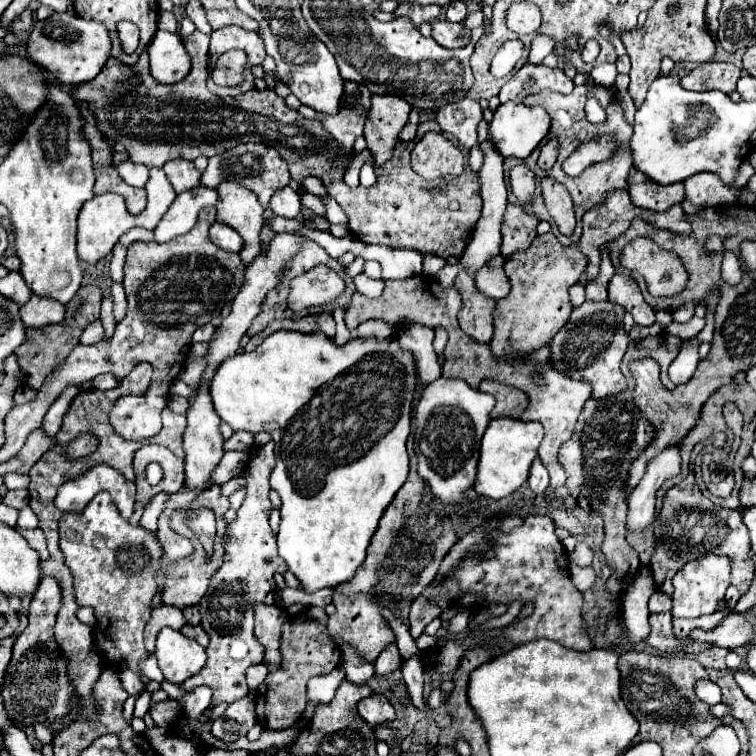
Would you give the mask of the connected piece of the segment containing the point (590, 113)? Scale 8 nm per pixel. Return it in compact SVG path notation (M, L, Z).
M587 97L587 121L589 123L603 123L605 121L605 109L597 101L597 97Z

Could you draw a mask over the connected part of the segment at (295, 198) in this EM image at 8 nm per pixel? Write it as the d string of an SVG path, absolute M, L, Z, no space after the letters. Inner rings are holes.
M285 187L281 191L277 191L271 197L269 207L273 209L275 215L285 217L285 219L295 219L301 213L301 197L297 191L293 191L291 187Z

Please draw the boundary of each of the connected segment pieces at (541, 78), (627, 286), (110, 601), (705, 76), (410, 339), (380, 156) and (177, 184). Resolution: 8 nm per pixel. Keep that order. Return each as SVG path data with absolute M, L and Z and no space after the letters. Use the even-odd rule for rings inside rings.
M525 63L499 91L501 103L507 103L507 101L523 103L523 99L527 95L535 95L543 89L551 89L551 91L559 91L559 93L573 91L573 81L561 69L553 69L557 75L547 75L547 69L551 69L551 67Z
M613 275L609 281L609 301L625 307L641 327L655 323L655 311L645 303L639 285L627 275Z
M107 491L97 493L83 513L63 513L59 533L65 565L73 573L77 605L91 607L97 617L93 628L95 653L109 669L129 669L147 685L151 679L141 673L139 663L149 657L143 645L143 629L151 619L153 597L159 591L155 577L161 571L163 545L155 533L123 519Z
M709 61L693 69L689 75L681 79L681 85L691 91L709 91L719 89L725 95L731 95L737 89L737 81L741 77L741 69L733 63L717 63Z
M411 325L399 333L401 349L409 351L415 359L417 377L421 383L433 383L441 377L441 365L433 349L433 331L423 325Z
M373 95L371 111L365 121L365 141L374 157L375 166L393 157L399 143L399 131L405 127L411 105L395 95Z
M173 159L173 161L167 161L165 167L163 167L167 179L171 181L173 189L177 193L181 191L187 191L187 189L193 189L193 185L197 185L201 173L199 169L193 165L193 161L185 161L185 159Z

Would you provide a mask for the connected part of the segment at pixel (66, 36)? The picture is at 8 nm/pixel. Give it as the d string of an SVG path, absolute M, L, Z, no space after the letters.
M53 13L45 21L37 21L27 41L27 55L33 63L47 69L63 85L81 85L97 77L109 59L111 39L105 25L85 21L75 13Z

